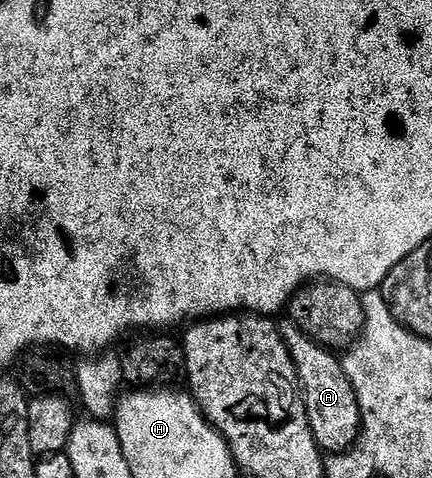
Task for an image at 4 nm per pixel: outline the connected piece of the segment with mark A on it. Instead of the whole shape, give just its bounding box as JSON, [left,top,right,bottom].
[282,341,362,454]

